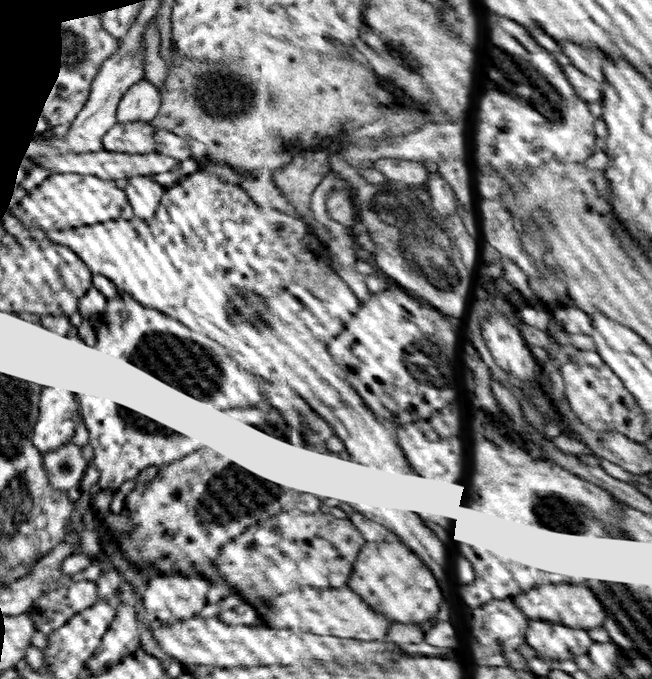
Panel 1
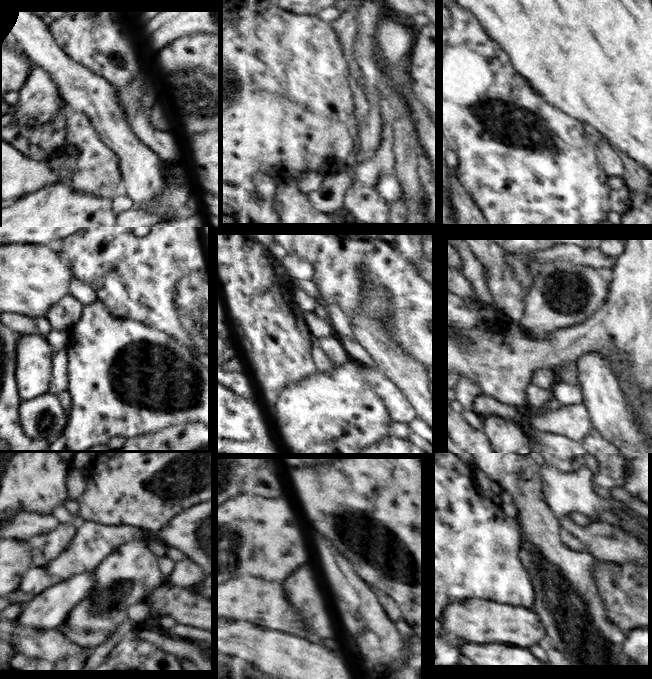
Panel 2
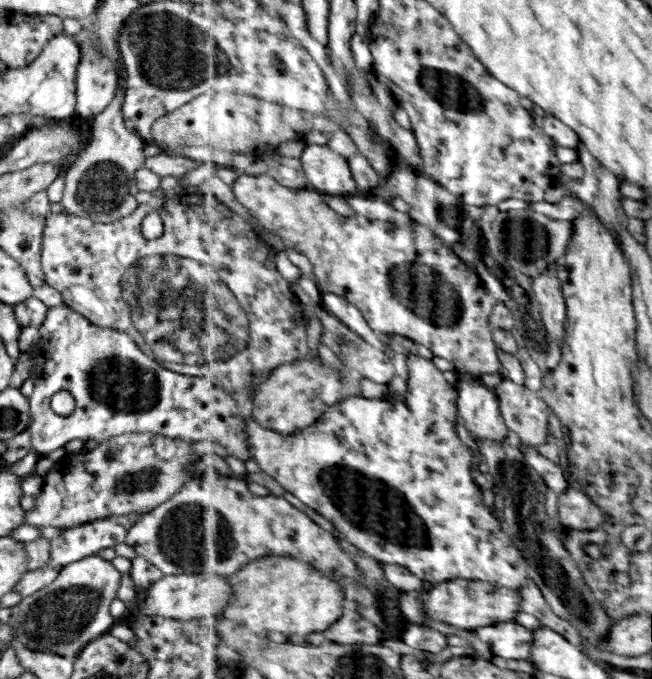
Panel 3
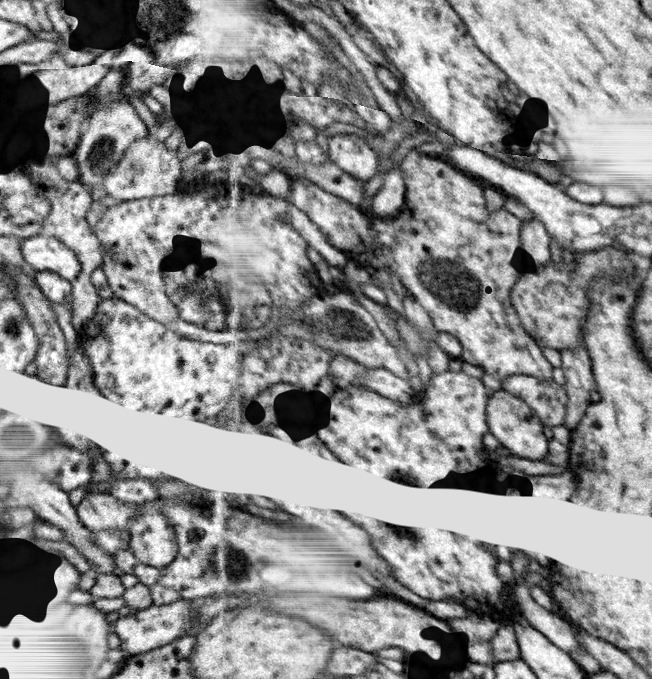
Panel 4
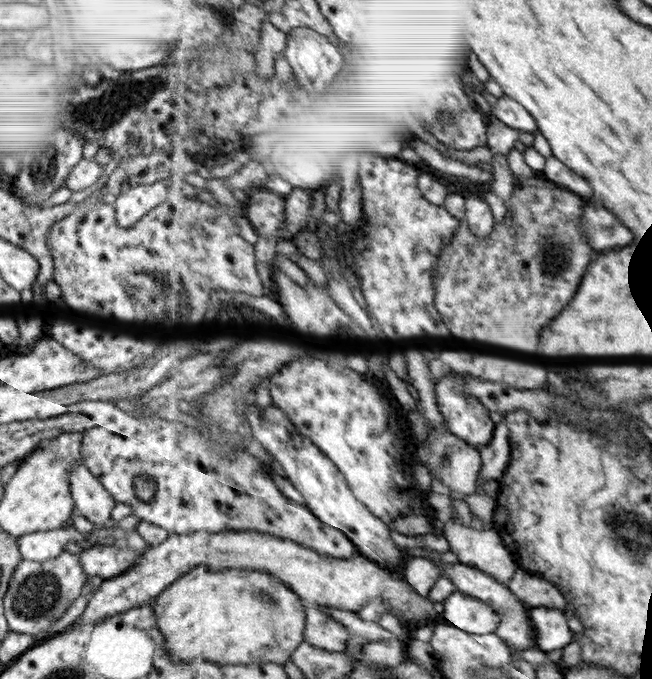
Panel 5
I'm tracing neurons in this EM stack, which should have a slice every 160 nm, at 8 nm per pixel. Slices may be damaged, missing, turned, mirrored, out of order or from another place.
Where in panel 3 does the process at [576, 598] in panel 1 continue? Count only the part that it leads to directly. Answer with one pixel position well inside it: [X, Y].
[469, 604]

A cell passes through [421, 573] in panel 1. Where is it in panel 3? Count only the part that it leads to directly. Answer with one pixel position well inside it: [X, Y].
[280, 595]

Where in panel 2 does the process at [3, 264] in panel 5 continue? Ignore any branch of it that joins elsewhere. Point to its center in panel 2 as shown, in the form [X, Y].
[26, 280]

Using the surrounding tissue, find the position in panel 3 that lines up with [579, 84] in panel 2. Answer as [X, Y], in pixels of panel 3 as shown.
[529, 52]

